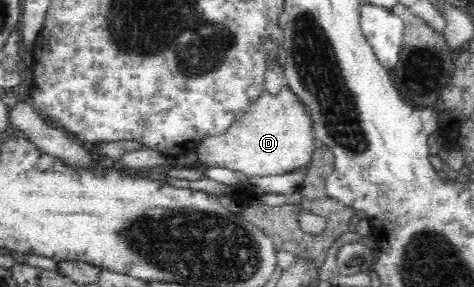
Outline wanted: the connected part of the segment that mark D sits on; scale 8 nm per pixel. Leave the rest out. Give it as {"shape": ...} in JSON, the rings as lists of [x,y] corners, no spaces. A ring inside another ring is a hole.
{"shape":[[[283,86],[277,94],[271,94],[267,89],[263,90],[257,98],[246,106],[246,109],[234,118],[229,128],[223,134],[216,134],[211,138],[203,138],[203,142],[195,146],[197,161],[195,167],[206,169],[211,167],[225,167],[243,174],[248,181],[254,176],[266,177],[267,175],[285,174],[306,168],[315,152],[315,130],[311,122],[311,114],[307,106],[297,98],[297,94]]]}

